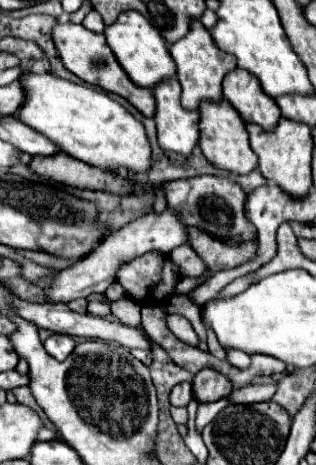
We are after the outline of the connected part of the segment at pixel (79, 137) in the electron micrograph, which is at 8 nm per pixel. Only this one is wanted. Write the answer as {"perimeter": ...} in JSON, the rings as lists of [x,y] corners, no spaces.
{"perimeter":[[[26,71],[20,75],[18,83],[24,85],[24,105],[20,105],[16,117],[38,133],[44,133],[52,143],[60,145],[64,153],[106,171],[120,167],[148,171],[150,145],[144,125],[104,91],[72,83],[54,73]]]}

